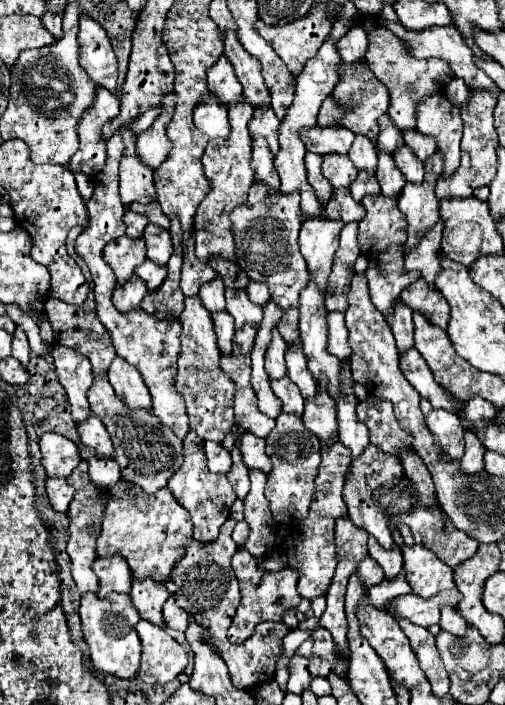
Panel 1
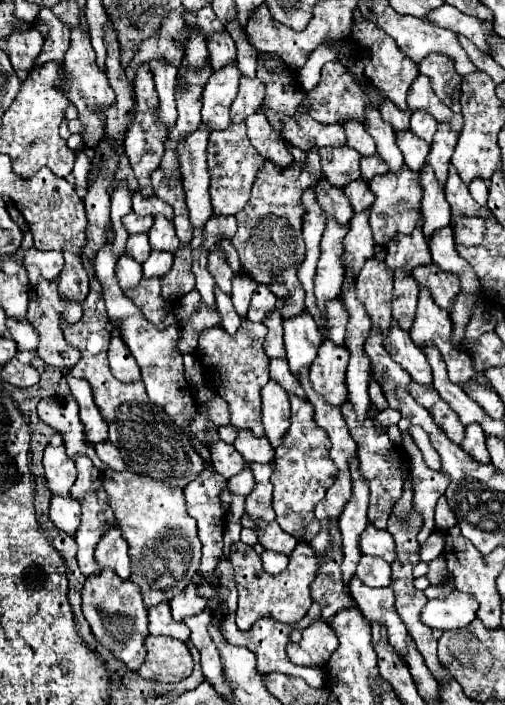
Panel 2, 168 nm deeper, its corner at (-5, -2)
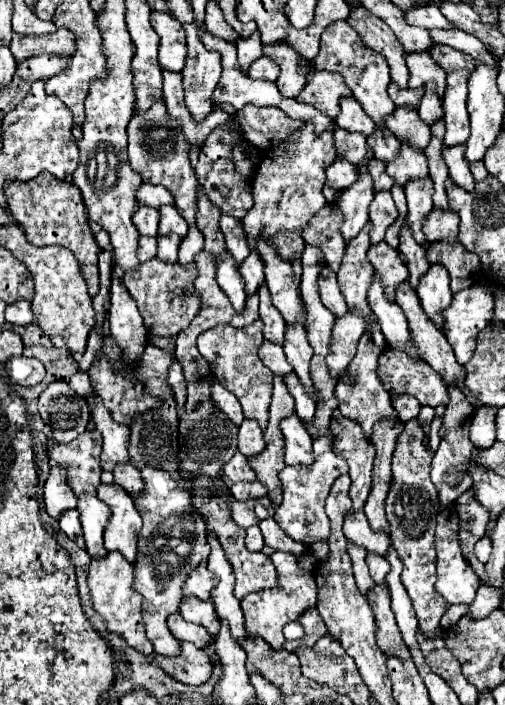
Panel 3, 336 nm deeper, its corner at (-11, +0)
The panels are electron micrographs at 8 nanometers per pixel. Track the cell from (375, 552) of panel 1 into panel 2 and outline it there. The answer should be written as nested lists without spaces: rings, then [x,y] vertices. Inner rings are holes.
[[[368,522],[366,530],[362,532],[362,538],[360,538],[358,546],[360,546],[362,554],[384,558],[388,564],[394,562],[394,552],[396,550],[394,550],[392,534],[388,530],[380,530],[380,528],[372,526],[372,522]]]

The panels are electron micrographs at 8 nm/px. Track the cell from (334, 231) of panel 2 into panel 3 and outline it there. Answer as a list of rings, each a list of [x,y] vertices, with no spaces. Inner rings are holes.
[[[362,164],[358,170],[358,182],[346,188],[338,198],[338,210],[342,214],[340,234],[346,244],[368,224],[368,206],[372,198],[374,198],[372,180],[368,176],[366,166]]]

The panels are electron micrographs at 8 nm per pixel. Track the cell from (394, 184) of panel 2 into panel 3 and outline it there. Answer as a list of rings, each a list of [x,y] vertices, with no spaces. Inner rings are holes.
[[[402,144],[398,158],[386,166],[386,174],[394,178],[394,184],[404,186],[408,180],[424,180],[428,178],[428,164],[424,152]]]

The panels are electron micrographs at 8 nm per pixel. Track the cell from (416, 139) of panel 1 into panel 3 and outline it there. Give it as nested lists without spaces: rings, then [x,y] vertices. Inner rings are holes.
[[[432,84],[426,86],[426,92],[424,92],[424,98],[420,102],[418,114],[428,126],[436,124],[436,120],[442,120],[442,100],[436,96]]]

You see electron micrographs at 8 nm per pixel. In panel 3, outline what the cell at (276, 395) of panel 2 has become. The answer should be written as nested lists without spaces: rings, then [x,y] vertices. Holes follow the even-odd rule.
[[[294,414],[280,420],[280,430],[286,440],[286,464],[312,464],[312,438],[300,418]]]

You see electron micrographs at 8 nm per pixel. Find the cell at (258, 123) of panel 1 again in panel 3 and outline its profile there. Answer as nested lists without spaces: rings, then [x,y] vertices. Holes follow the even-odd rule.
[[[286,42],[264,46],[264,56],[280,66],[280,76],[276,80],[280,94],[286,98],[296,98],[306,84],[306,76],[312,70],[312,64],[302,60],[302,56],[298,56]]]

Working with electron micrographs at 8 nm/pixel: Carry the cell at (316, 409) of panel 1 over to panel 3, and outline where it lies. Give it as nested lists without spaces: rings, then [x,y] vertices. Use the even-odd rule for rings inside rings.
[[[348,312],[344,318],[338,318],[332,330],[332,344],[326,356],[326,366],[334,380],[348,368],[356,354],[360,336],[364,334],[364,320],[354,312]]]

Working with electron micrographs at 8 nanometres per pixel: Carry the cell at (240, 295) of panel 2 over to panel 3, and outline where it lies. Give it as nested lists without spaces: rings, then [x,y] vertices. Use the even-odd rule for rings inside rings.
[[[250,252],[250,256],[240,264],[240,274],[246,282],[246,286],[244,286],[246,296],[256,294],[260,284],[264,284],[264,262],[262,262],[260,254]]]

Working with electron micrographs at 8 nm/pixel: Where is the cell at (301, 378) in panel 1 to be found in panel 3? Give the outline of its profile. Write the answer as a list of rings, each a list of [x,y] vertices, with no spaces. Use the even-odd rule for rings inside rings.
[[[258,244],[258,252],[266,264],[264,272],[272,304],[280,310],[286,324],[306,326],[306,312],[300,302],[298,284],[292,276],[292,266],[286,264],[286,260],[280,260],[280,256],[276,256],[268,244]]]

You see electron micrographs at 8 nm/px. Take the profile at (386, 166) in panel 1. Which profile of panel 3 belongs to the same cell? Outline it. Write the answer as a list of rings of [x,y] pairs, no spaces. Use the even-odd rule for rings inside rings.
[[[332,22],[320,38],[320,52],[314,60],[314,68],[316,70],[328,70],[328,72],[340,72],[348,84],[348,88],[352,90],[354,98],[362,104],[364,112],[374,120],[376,128],[386,130],[386,116],[390,116],[396,106],[392,104],[390,96],[388,96],[388,84],[390,84],[390,74],[388,74],[388,64],[384,62],[384,58],[380,54],[376,54],[374,50],[366,48],[358,36],[358,32],[354,28],[350,28],[348,22]]]

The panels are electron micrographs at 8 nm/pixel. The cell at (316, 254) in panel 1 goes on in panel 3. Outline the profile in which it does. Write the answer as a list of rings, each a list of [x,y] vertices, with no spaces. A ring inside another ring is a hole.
[[[336,158],[336,160],[328,166],[326,182],[328,182],[330,188],[342,192],[344,188],[352,186],[356,180],[358,180],[358,172],[356,172],[356,168],[354,168],[348,160]]]

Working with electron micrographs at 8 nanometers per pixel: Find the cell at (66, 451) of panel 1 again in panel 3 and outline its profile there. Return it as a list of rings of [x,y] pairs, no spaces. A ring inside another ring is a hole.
[[[52,468],[44,486],[44,506],[52,518],[58,518],[64,510],[76,508],[76,496],[64,480],[64,468]]]

